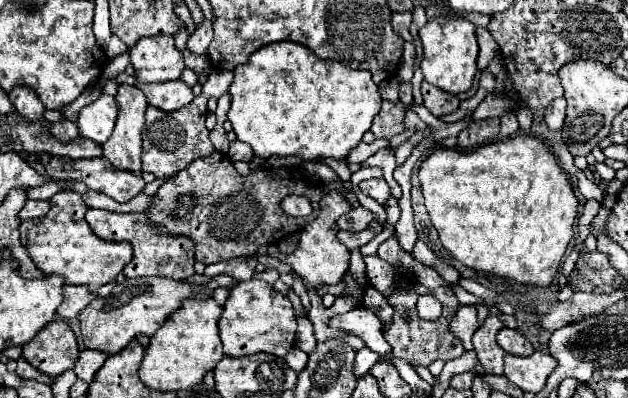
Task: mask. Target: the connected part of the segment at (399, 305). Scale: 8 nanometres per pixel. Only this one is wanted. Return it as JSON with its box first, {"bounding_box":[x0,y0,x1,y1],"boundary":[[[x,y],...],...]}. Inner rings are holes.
{"bounding_box":[379,284,465,366],"boundary":[[[421,284],[419,286],[399,286],[393,290],[391,296],[387,296],[389,306],[395,310],[395,314],[391,316],[391,324],[383,332],[385,340],[391,346],[391,352],[385,356],[379,356],[379,362],[381,360],[393,362],[395,358],[403,358],[411,366],[429,366],[433,360],[445,360],[447,362],[447,360],[459,358],[465,352],[461,340],[449,330],[449,322],[453,320],[455,312],[459,310],[459,302],[457,302],[457,296],[453,294],[453,290],[441,286],[441,288],[431,292],[435,298],[441,298],[441,304],[443,304],[443,316],[437,322],[425,322],[417,316],[415,300],[419,298],[419,294],[429,294],[429,290]]]}

